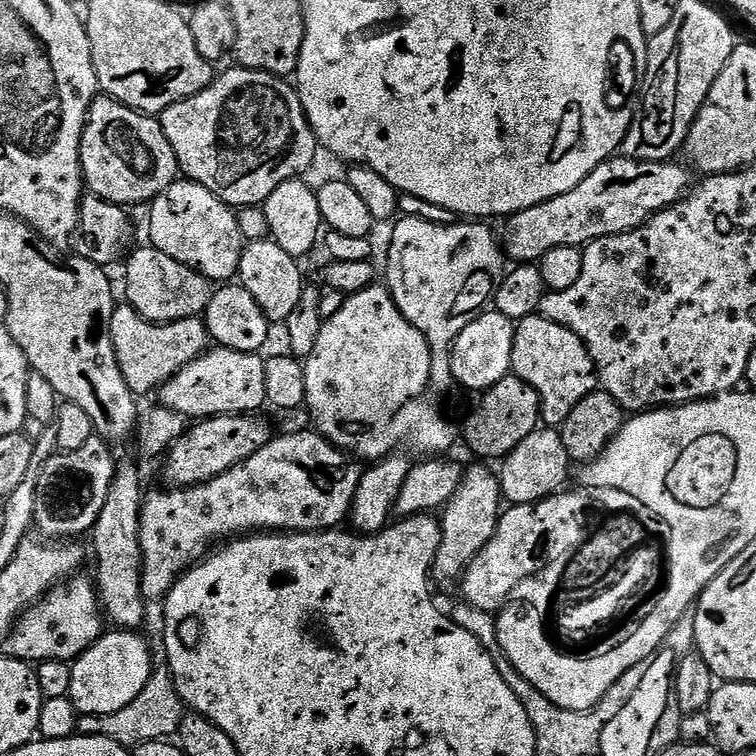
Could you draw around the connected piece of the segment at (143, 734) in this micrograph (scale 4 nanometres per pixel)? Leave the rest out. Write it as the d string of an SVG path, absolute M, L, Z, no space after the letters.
M156 666L153 667L152 676L146 682L142 694L138 694L138 698L130 702L130 706L122 706L122 710L105 716L80 716L76 721L76 731L82 736L105 736L131 750L142 742L175 737L185 715L186 705L178 694L172 673L167 667Z

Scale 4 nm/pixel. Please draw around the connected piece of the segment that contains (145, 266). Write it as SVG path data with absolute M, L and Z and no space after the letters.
M151 246L134 252L127 257L128 265L124 268L124 292L128 295L125 296L127 303L143 320L169 324L200 316L208 307L214 288L201 272L194 271L182 262L174 262L170 254L162 254L162 250Z

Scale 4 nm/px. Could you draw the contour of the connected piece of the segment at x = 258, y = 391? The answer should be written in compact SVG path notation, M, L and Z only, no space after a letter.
M219 346L213 347L211 350L198 357L194 362L190 362L186 366L182 366L173 376L165 382L158 390L159 407L169 408L170 410L182 414L189 421L195 422L197 420L208 420L211 416L238 416L241 414L256 414L261 411L260 407L265 407L266 401L266 372L264 370L265 357L255 352L239 352L238 350L230 350L229 348L222 348Z

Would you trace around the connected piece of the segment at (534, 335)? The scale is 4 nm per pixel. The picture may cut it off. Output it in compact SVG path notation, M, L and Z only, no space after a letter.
M539 314L527 316L516 324L512 372L539 394L540 415L548 426L564 424L570 418L570 410L598 388L596 367L582 338L564 324L550 322Z

